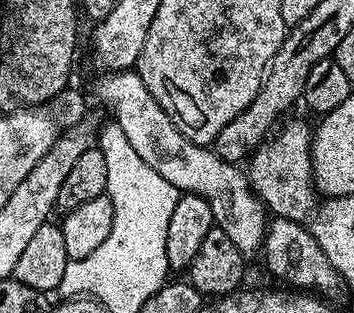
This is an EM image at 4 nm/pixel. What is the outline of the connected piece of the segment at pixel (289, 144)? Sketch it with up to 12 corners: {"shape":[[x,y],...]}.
{"shape":[[280,125],[249,157],[254,194],[274,217],[315,208],[313,128]]}

